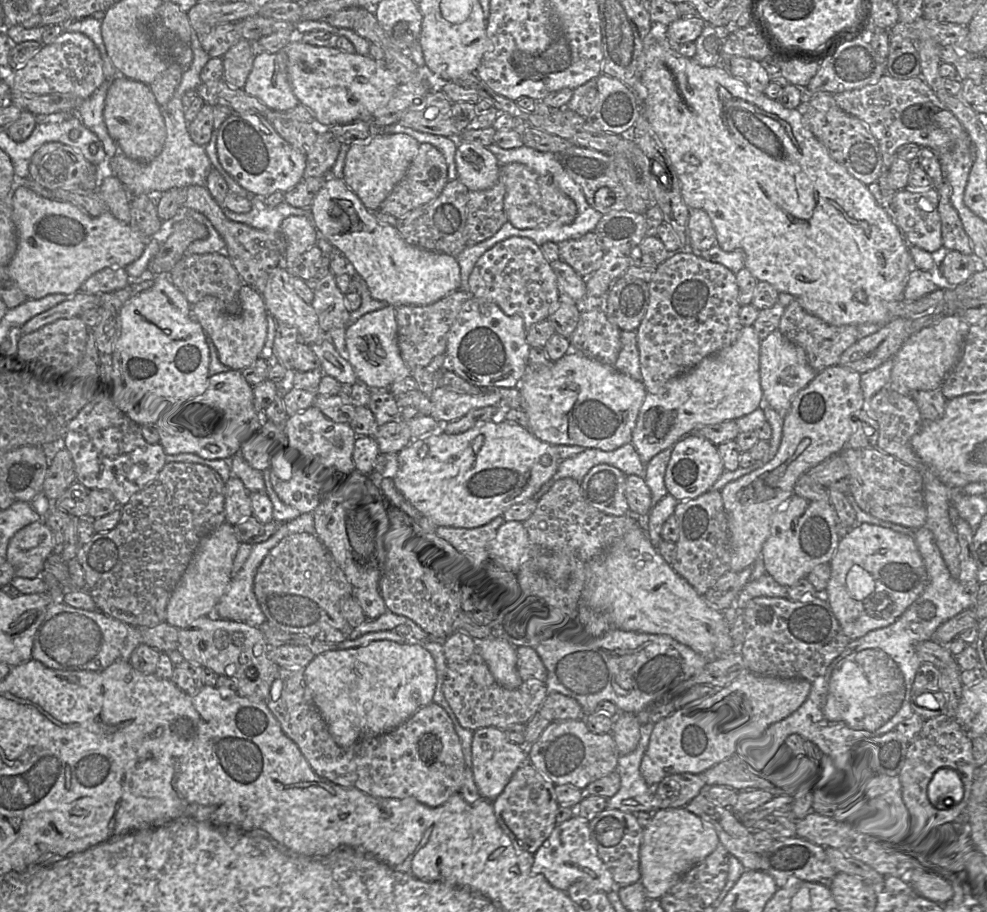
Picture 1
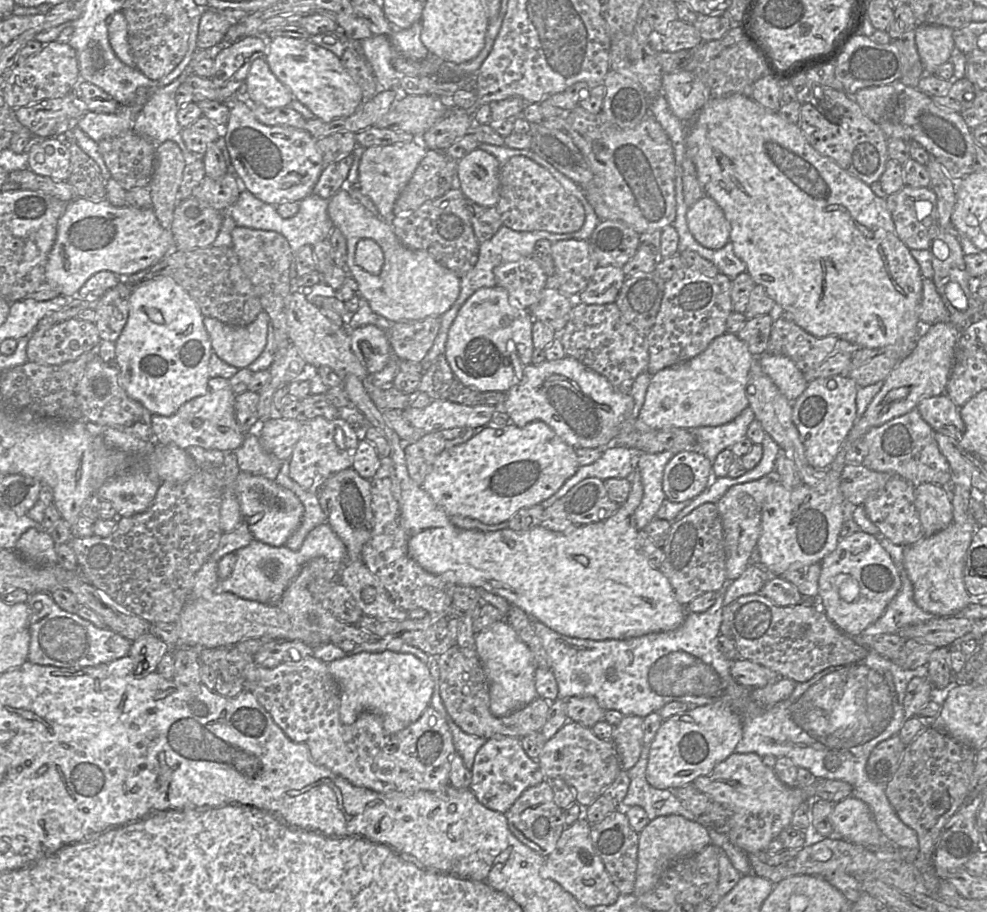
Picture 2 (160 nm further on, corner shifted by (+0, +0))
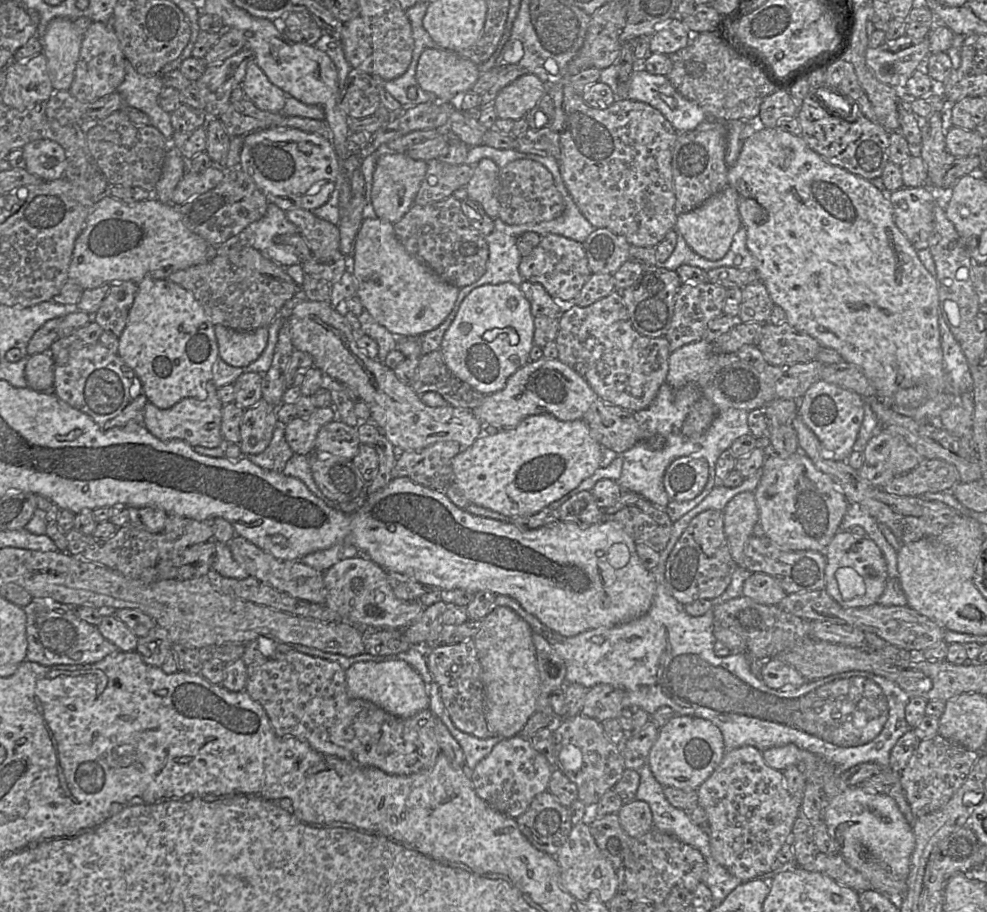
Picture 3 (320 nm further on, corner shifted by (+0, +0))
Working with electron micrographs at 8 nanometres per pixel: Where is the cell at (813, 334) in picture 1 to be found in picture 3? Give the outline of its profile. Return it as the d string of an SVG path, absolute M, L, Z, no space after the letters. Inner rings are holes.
M787 322L763 324L758 349L765 361L772 366L789 366L814 360L821 349L820 343Z

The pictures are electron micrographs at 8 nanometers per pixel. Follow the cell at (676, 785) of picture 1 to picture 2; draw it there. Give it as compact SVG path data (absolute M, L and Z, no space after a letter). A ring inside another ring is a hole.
M736 753L718 763L711 772L699 776L692 783L712 802L718 802L730 812L729 841L744 853L766 851L768 844L791 823L794 811L803 802L811 802L800 787L781 782L755 753Z

